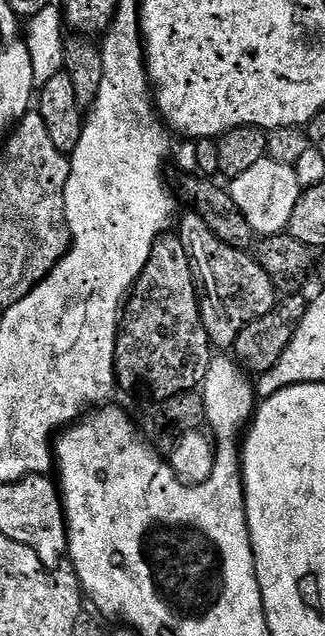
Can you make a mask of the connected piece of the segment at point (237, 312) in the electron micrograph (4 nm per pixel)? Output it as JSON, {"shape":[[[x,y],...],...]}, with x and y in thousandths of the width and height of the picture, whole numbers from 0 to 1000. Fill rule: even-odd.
{"shape":[[[582,332],[557,347],[551,371],[582,396],[582,410],[594,415],[594,434],[606,443],[606,464],[618,476],[618,500],[625,514],[637,520],[646,538],[671,550],[702,550],[723,539],[735,520],[760,514],[760,508],[785,508],[785,502],[809,502],[822,489],[849,483],[858,472],[858,458],[840,450],[840,442],[794,415],[788,403],[769,401],[757,393],[726,392],[686,382],[649,365],[618,363],[603,373],[606,360],[618,354],[618,341]]]}

